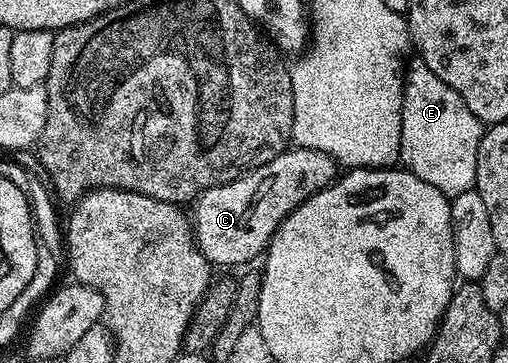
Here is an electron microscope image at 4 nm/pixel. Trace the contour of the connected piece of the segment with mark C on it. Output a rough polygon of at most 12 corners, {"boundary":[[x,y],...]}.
{"boundary":[[288,148],[209,188],[189,214],[215,268],[251,264],[335,181],[325,152]]}

